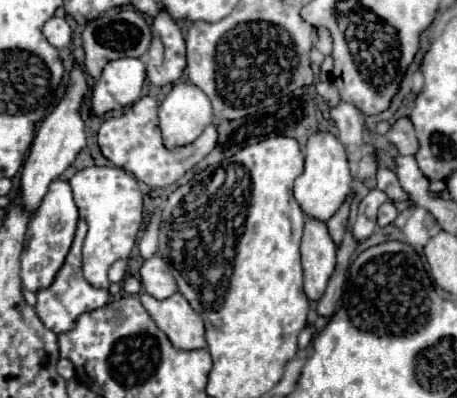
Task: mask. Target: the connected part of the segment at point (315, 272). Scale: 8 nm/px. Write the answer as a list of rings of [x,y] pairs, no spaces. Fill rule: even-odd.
[[[307,218],[301,240],[301,262],[303,262],[303,290],[309,300],[317,302],[327,280],[335,270],[337,246],[331,240],[327,226],[315,218]]]

